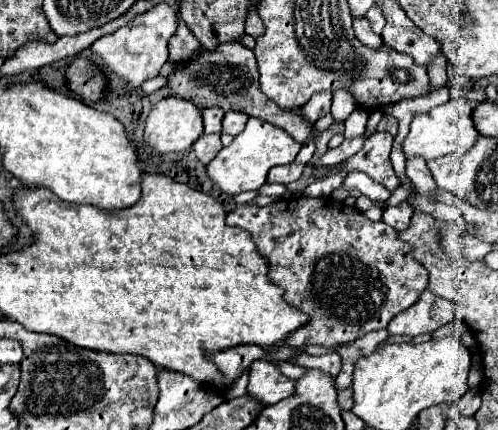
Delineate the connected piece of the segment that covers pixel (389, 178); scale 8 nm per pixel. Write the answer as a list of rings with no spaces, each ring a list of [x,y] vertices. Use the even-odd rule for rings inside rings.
[[[389,132],[371,134],[365,140],[365,146],[355,156],[345,160],[345,170],[347,172],[361,170],[389,190],[399,188],[399,184],[401,184],[399,176],[395,174],[391,160],[389,160],[391,144],[393,144],[393,136]]]

